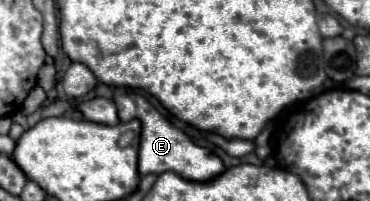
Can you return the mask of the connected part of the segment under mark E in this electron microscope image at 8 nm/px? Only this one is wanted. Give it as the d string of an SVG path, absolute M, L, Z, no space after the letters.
M124 88L114 90L114 102L118 106L118 118L120 122L130 122L130 120L140 120L142 122L142 134L140 134L140 154L138 154L138 172L144 174L162 174L162 172L176 172L182 178L196 180L196 182L206 182L208 178L214 178L224 170L222 160L212 154L206 148L196 146L182 130L174 128L146 98L138 94L124 94Z

